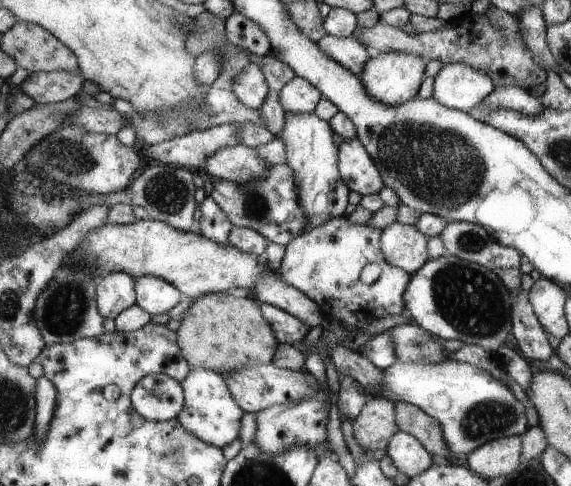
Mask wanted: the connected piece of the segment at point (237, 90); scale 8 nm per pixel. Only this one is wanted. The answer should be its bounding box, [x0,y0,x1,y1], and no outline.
[231,62,271,109]

